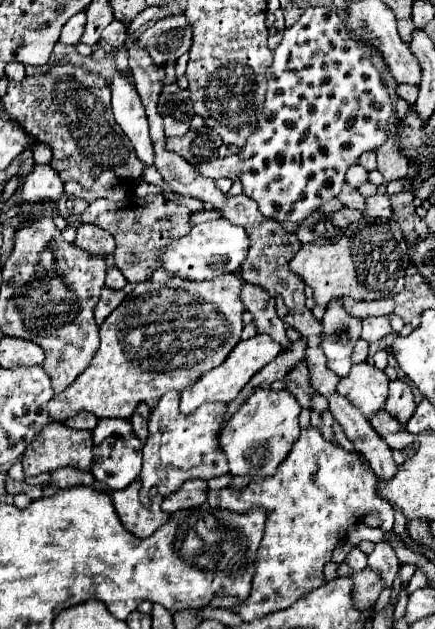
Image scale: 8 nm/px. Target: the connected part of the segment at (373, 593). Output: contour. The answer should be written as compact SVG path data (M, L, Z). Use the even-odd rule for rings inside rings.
M365 567L361 571L355 571L353 581L355 581L353 599L359 607L369 607L379 599L379 593L383 591L383 581L375 569Z

